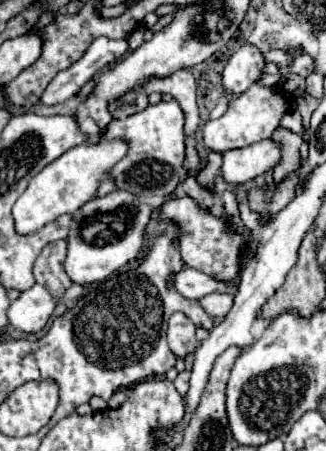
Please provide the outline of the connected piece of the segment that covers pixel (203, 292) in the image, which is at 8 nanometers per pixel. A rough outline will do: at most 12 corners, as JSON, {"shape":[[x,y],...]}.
{"shape":[[186,267],[174,285],[188,299],[210,293],[236,295],[238,283],[216,283]]}

